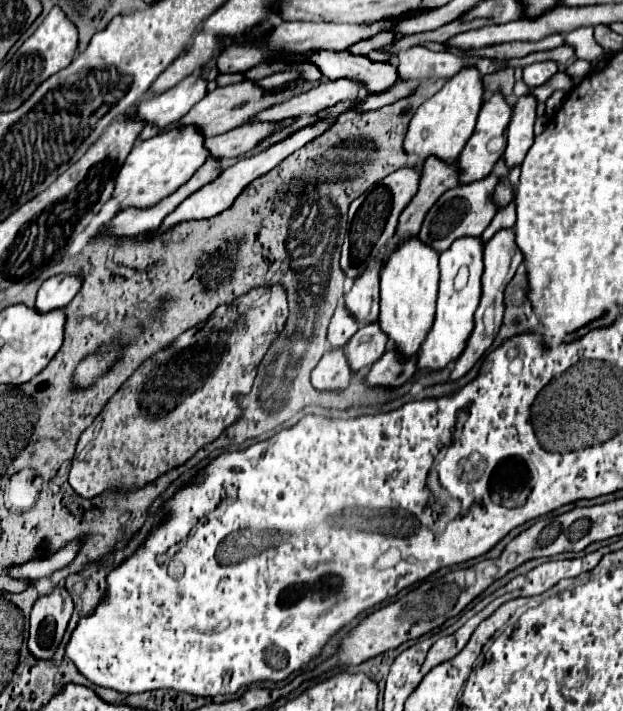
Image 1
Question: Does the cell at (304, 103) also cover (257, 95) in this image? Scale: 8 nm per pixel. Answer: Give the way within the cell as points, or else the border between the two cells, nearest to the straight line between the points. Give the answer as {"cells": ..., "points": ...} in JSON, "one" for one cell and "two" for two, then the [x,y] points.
{"cells":"two","points":[[251,121],[251,118],[268,110],[271,106],[281,105],[281,102],[290,101],[291,98],[320,86],[322,82]]}

